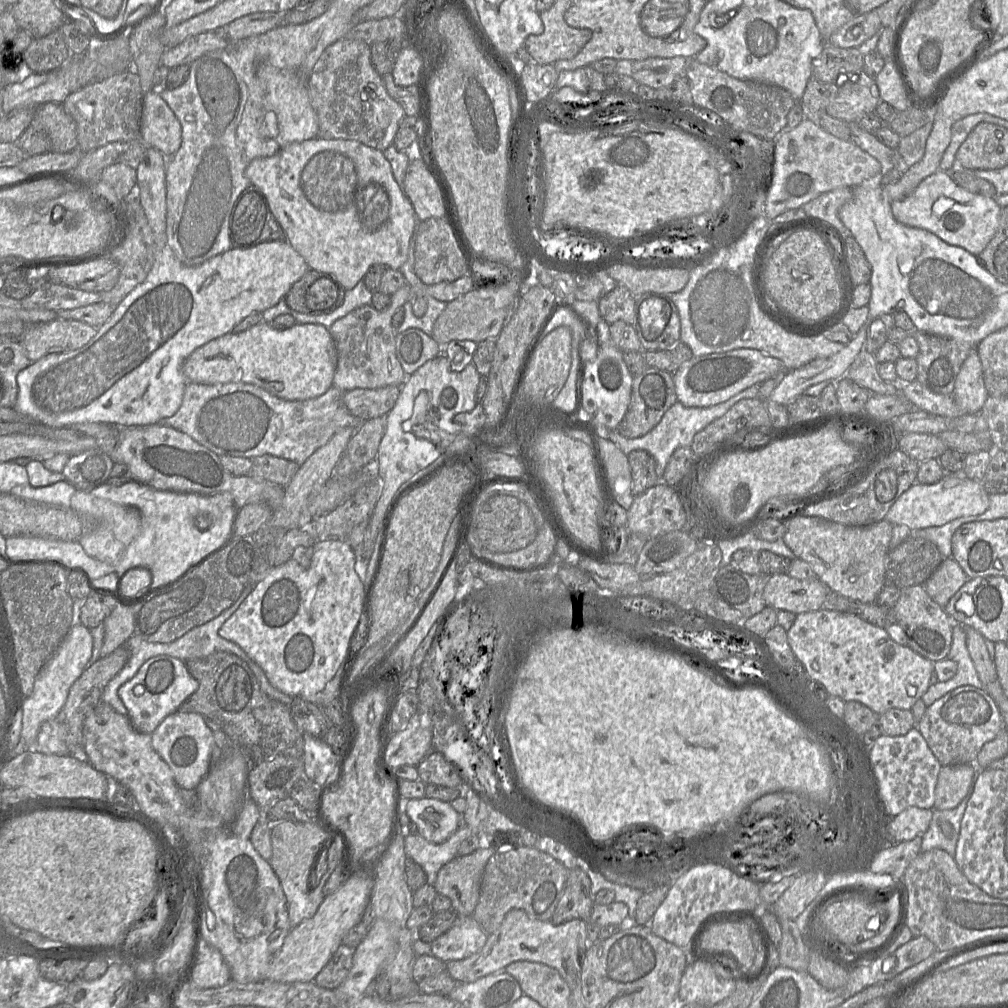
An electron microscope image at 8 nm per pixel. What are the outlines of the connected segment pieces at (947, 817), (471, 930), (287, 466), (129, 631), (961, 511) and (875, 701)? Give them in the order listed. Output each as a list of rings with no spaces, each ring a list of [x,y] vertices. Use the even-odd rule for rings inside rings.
[[[973,784],[962,801],[953,809],[934,809],[928,829],[922,835],[921,852],[942,849],[954,857],[961,820],[973,792]]]
[[[472,916],[458,917],[454,925],[431,943],[431,954],[443,962],[462,960],[479,952],[488,934]]]
[[[272,455],[249,458],[252,461],[251,477],[262,479],[285,487],[294,477],[300,465]]]
[[[120,600],[104,620],[104,641],[100,650],[101,658],[110,655],[116,648],[125,645],[127,640],[134,635],[135,617],[131,604],[133,603]]]
[[[947,473],[934,484],[913,484],[890,507],[884,520],[892,525],[907,526],[911,530],[940,527],[955,519],[979,515],[989,507],[989,494],[980,481],[972,480],[964,473]]]
[[[822,608],[797,614],[792,627],[787,631],[787,639],[794,655],[803,664],[808,675],[821,683],[829,695],[837,696],[845,702],[860,702],[878,715],[893,708],[911,710],[931,684],[938,682],[935,676],[935,662],[922,657],[908,646],[899,645],[885,629],[848,612]]]

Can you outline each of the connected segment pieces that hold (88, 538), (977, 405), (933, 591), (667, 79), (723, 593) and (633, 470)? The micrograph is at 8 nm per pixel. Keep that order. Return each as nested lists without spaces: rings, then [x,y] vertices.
[[[77,490],[71,498],[70,508],[80,515],[97,520],[96,527],[78,542],[89,556],[109,564],[119,562],[128,545],[141,531],[141,513],[138,509],[92,496],[89,491]]]
[[[975,347],[956,377],[953,399],[966,414],[979,414],[989,397],[984,385],[983,367]]]
[[[952,557],[946,558],[922,586],[930,598],[942,608],[970,578]]]
[[[682,56],[634,61],[632,77],[639,84],[655,90],[670,87],[677,78],[684,75],[688,61]]]
[[[725,565],[719,569],[711,591],[748,619],[766,607],[764,588],[767,577],[763,574],[746,574],[731,565]]]
[[[634,450],[628,455],[633,496],[657,485],[661,479],[656,473],[653,456],[644,450]]]

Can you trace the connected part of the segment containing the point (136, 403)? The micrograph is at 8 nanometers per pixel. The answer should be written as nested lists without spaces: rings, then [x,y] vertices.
[[[147,148],[143,160],[136,166],[135,170],[137,186],[136,191],[131,197],[139,201],[154,236],[155,254],[152,268],[146,279],[115,306],[111,317],[98,328],[96,335],[85,346],[69,352],[48,354],[18,373],[18,396],[13,408],[20,413],[31,416],[46,426],[63,428],[77,423],[99,423],[111,424],[118,427],[142,427],[157,424],[163,418],[172,417],[183,402],[184,392],[188,383],[182,372],[182,365],[186,358],[209,341],[232,332],[235,326],[250,314],[263,312],[275,306],[281,299],[284,299],[292,285],[309,271],[304,258],[286,240],[260,243],[248,249],[231,249],[198,266],[188,267],[183,265],[176,258],[167,243],[164,155],[155,148]]]

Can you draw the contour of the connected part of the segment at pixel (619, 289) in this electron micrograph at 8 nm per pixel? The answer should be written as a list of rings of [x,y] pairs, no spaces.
[[[618,285],[599,299],[598,309],[602,319],[609,325],[616,321],[632,325],[635,317],[635,299],[627,288]]]

